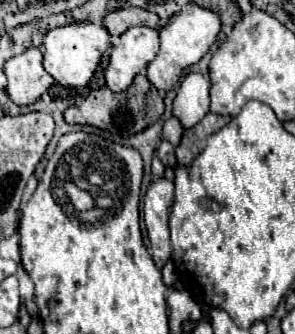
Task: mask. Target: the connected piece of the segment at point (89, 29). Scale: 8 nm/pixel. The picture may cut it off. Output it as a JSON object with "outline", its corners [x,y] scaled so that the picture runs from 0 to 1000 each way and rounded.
{"outline":[[[237,66],[203,84],[176,84],[149,102],[149,210],[210,257],[278,263],[305,246],[319,210],[332,204],[346,162],[373,144],[373,108],[353,78],[319,66]]]}

